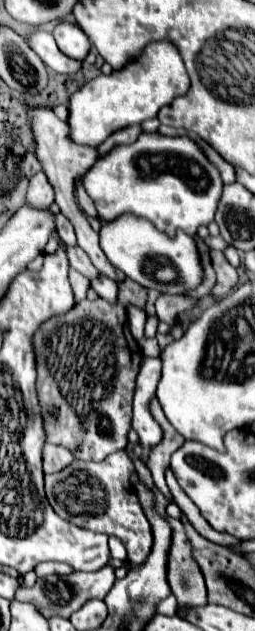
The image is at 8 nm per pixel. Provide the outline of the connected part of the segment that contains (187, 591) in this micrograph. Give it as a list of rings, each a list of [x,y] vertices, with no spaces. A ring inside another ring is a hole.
[[[167,517],[171,523],[171,547],[167,553],[167,583],[181,607],[201,607],[207,603],[205,579],[191,555],[185,529],[179,519]]]

